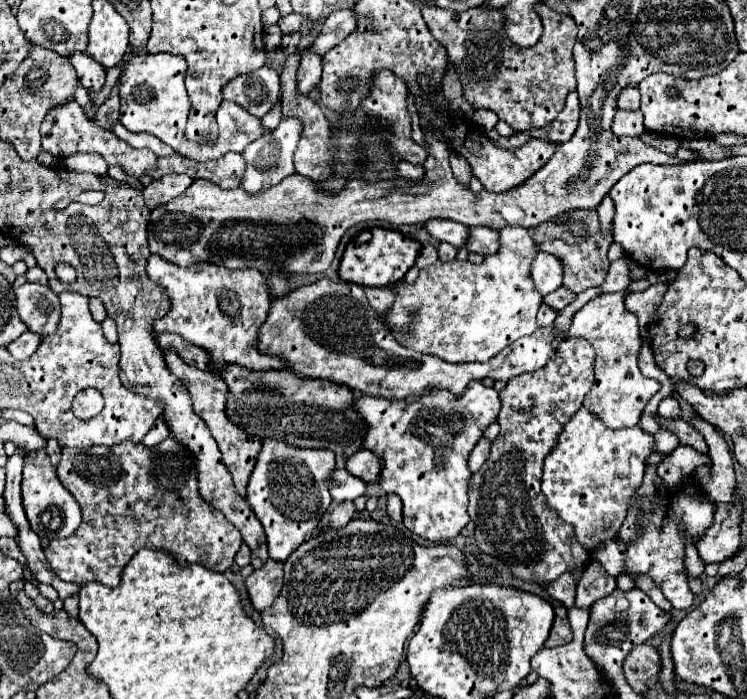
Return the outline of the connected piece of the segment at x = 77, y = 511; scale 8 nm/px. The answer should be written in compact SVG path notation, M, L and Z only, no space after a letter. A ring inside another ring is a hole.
M45 450L27 452L25 468L23 468L23 508L31 530L41 538L67 538L71 536L81 524L81 508L77 500L63 488L55 474L55 466L49 462Z

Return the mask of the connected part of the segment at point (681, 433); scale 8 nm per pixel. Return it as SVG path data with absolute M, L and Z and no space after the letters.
M657 414L657 424L665 430L671 430L679 438L681 446L691 446L699 454L707 456L707 444L703 440L703 436L691 424L687 424L683 418L663 418Z

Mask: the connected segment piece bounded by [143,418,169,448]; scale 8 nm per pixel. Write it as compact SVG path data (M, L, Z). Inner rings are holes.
M159 418L159 420L155 420L155 424L153 424L153 428L147 432L147 436L143 438L143 444L145 446L155 446L155 444L159 444L161 440L165 440L169 436L169 428L167 428L167 422L163 420L163 418Z

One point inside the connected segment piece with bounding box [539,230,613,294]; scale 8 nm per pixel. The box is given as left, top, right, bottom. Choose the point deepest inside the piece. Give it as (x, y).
(585, 265)

